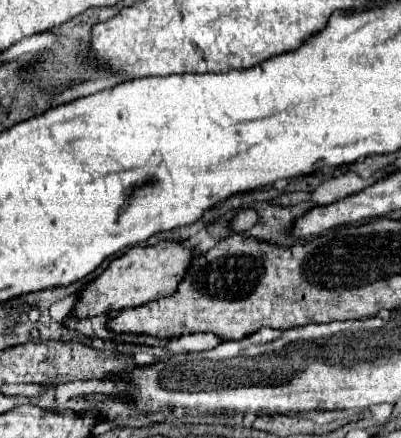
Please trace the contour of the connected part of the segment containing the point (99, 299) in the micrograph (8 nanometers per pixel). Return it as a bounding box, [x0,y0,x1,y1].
[70,241,194,319]

